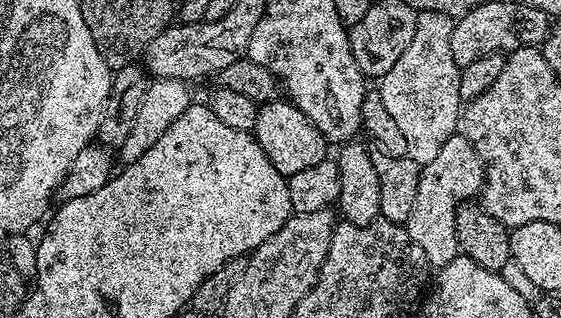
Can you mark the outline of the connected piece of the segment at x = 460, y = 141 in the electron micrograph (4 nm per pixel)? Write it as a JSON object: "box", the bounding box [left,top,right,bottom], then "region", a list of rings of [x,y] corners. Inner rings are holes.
{"box":[406,133,486,269],"region":[[[455,133],[444,141],[440,153],[432,157],[420,170],[420,185],[416,189],[416,202],[408,221],[406,232],[424,249],[424,257],[431,268],[441,269],[460,253],[456,241],[456,209],[461,203],[469,203],[481,192],[486,182],[486,171],[480,157],[466,136]]]}

